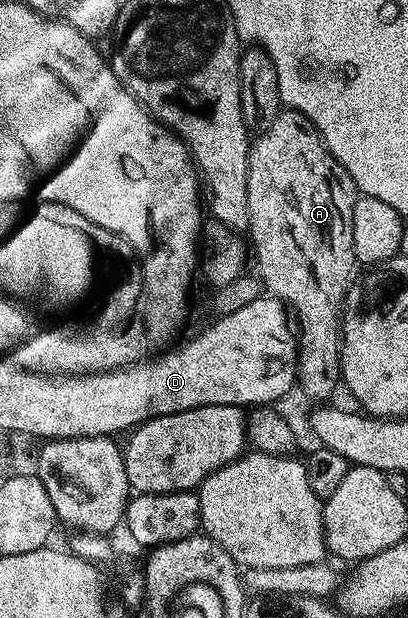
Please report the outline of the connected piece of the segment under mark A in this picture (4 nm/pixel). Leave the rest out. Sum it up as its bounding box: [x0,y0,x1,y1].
[247,108,358,403]

